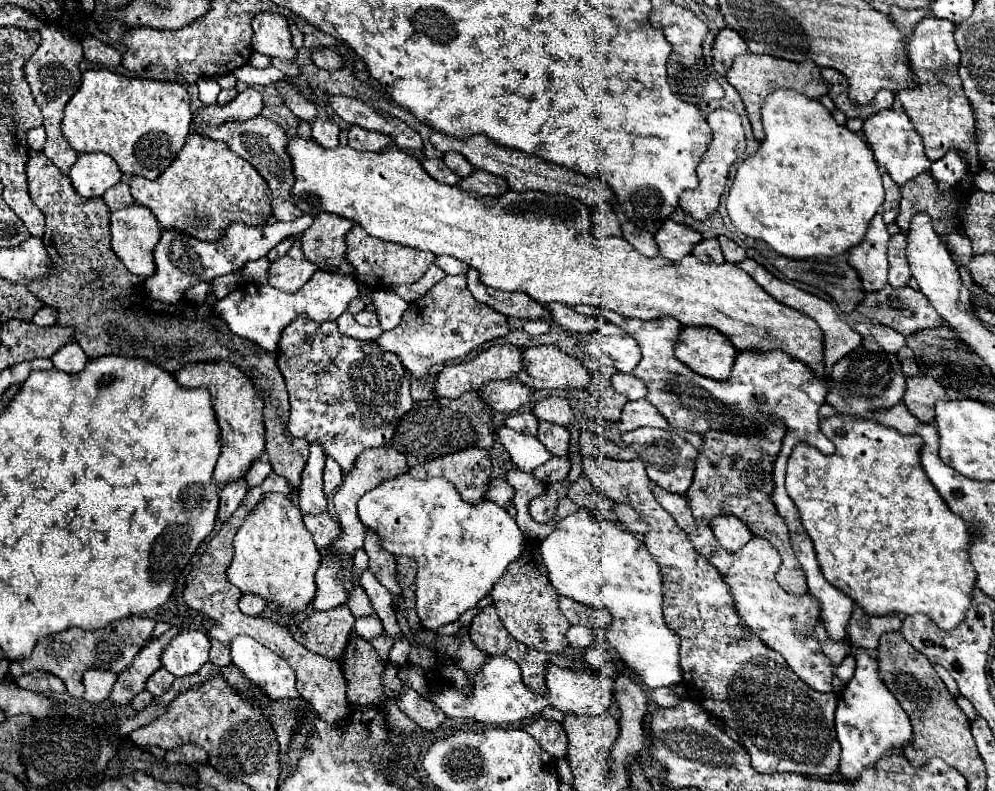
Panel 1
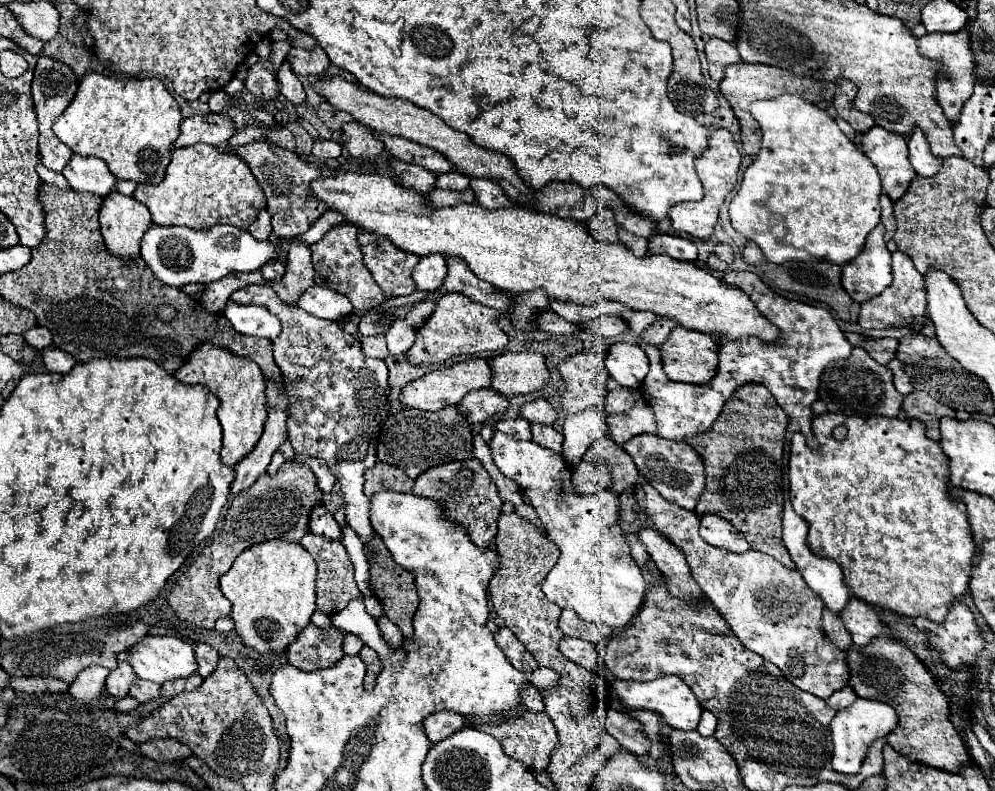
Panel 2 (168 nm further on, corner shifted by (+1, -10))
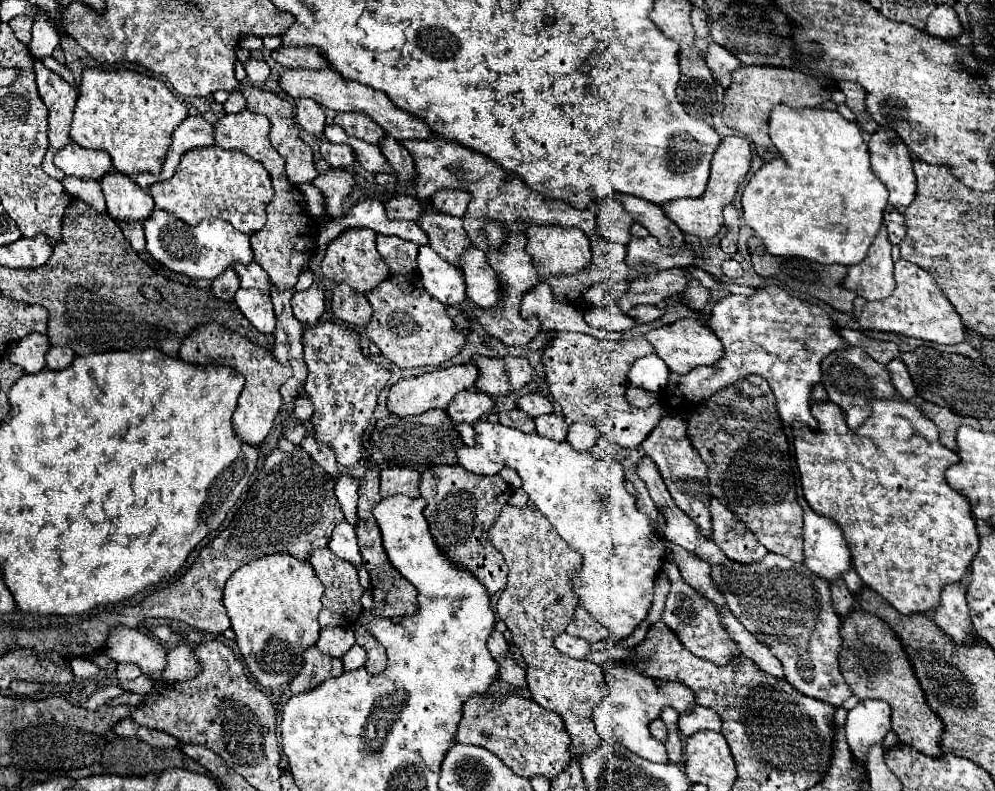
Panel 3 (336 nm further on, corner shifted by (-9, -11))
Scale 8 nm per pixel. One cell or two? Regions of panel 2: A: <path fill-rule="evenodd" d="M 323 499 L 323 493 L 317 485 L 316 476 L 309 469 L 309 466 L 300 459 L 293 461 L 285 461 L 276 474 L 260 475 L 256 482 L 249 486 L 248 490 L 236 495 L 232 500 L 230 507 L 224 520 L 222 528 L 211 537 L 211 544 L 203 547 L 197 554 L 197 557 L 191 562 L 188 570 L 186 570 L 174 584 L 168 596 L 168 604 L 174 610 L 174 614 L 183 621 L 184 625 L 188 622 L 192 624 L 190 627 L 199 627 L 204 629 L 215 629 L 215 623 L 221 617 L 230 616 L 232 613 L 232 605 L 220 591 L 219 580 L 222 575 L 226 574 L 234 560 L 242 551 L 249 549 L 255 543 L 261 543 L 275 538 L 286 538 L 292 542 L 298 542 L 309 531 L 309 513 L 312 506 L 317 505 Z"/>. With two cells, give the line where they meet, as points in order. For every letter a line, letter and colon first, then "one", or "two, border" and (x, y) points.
A: one

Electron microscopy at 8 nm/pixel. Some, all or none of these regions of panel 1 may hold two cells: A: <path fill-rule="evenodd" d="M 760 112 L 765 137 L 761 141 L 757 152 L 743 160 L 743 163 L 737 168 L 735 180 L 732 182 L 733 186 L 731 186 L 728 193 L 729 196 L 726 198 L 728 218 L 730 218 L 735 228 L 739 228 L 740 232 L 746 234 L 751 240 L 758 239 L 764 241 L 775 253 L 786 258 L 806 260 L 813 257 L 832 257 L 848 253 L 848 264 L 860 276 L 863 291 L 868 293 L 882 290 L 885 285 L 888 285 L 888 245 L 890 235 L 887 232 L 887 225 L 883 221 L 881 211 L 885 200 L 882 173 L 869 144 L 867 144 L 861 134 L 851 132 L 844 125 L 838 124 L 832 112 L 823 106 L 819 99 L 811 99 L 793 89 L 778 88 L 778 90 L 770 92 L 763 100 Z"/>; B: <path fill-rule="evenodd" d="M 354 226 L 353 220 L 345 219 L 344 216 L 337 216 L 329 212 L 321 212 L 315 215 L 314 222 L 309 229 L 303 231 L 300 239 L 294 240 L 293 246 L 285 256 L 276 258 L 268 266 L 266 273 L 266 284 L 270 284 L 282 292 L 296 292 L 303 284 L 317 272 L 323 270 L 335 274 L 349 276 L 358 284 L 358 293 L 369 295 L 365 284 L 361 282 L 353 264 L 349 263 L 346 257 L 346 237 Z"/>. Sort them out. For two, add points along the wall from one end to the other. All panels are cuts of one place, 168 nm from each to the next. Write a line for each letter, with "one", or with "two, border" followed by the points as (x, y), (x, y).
A: two, border (880, 209), (868, 223), (861, 241), (848, 253)
B: two, border (300, 239), (304, 255), (318, 269)

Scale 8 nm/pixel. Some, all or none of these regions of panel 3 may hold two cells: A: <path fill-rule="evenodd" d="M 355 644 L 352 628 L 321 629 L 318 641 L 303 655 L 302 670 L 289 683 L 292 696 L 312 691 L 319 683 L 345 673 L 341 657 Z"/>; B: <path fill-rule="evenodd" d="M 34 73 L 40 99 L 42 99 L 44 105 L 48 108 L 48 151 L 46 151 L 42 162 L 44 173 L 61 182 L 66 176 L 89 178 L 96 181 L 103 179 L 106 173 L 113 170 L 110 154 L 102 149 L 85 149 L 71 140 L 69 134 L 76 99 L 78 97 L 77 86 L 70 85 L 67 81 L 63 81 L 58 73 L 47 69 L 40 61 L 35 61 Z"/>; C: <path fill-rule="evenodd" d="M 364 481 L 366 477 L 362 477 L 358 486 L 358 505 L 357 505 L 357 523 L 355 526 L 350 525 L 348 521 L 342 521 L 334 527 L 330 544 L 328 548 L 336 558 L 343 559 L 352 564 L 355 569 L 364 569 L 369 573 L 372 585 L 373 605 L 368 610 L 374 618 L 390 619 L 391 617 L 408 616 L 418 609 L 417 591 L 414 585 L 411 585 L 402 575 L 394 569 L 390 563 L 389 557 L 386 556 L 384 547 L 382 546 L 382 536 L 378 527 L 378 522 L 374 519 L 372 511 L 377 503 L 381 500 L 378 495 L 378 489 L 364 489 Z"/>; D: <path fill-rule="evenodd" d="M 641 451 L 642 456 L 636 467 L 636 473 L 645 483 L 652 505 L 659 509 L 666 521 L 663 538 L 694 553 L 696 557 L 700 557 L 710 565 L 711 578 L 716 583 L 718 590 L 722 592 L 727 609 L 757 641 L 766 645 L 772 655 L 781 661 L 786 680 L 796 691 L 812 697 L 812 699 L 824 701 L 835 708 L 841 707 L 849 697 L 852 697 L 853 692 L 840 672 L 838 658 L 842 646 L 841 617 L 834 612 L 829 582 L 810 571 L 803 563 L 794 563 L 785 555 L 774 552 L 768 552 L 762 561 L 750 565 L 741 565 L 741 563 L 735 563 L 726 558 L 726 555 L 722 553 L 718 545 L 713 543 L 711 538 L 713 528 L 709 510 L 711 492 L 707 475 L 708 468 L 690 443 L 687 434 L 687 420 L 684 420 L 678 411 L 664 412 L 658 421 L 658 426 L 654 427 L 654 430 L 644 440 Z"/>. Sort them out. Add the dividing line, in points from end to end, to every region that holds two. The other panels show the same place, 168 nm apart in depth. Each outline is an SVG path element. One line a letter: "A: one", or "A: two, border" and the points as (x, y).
A: two, border (315, 644), (321, 652), (340, 658)
B: two, border (71, 140), (62, 146), (52, 159), (67, 175)
C: two, border (354, 526), (356, 543), (362, 564)
D: two, border (642, 454), (647, 454), (653, 460), (675, 504), (702, 535), (710, 538)

